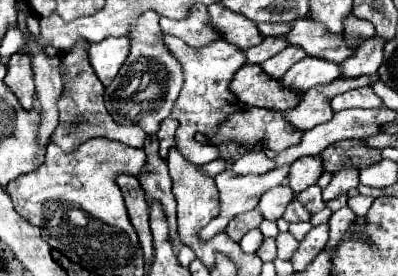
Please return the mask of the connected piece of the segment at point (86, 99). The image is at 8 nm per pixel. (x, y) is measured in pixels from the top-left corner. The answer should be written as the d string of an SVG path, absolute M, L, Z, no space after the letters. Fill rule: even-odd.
M79 40L75 44L75 48L71 48L67 54L63 54L61 58L61 76L63 76L63 92L59 96L59 126L55 128L55 132L51 134L53 144L61 146L65 152L73 152L77 146L81 146L83 142L87 142L89 138L97 138L97 136L105 136L109 140L119 140L127 146L133 148L143 148L145 142L145 132L139 126L121 126L117 124L111 114L105 110L103 104L103 92L105 86L101 84L101 80L97 80L89 60L87 60L87 40Z

